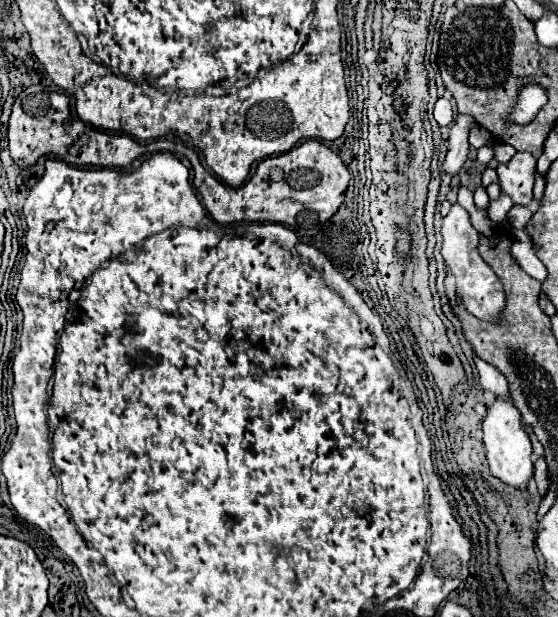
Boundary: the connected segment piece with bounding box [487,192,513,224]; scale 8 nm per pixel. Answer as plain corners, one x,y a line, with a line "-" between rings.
501,192
501,196
499,196
497,200
491,200
491,202
489,202
487,214
489,214
489,218
491,218
495,224
499,224
499,222
505,220
505,216
507,216
507,212
509,212
511,206
513,206
513,200

